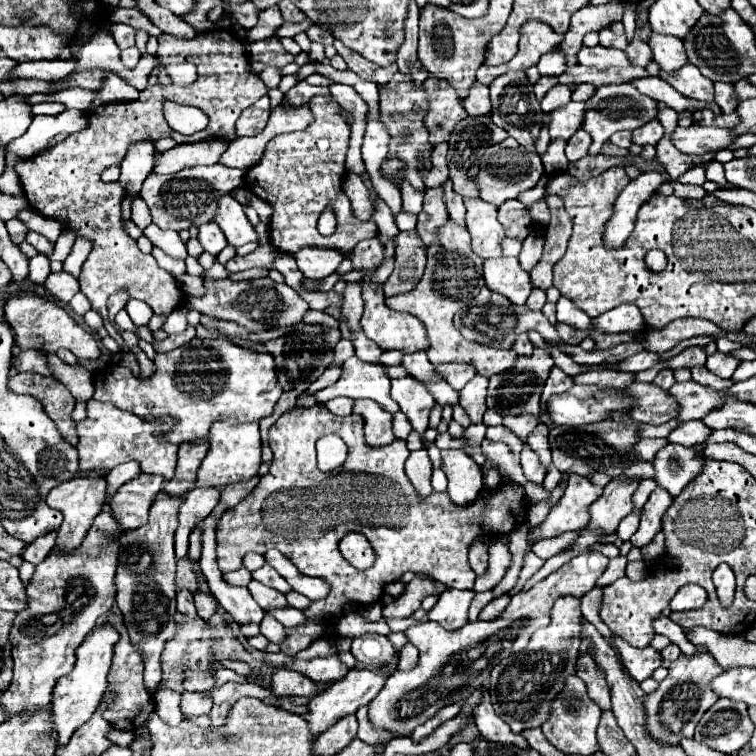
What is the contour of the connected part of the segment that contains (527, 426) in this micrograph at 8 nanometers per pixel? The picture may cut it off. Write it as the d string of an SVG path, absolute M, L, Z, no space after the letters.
M511 415L511 417L503 417L503 425L509 427L513 433L517 433L523 441L527 441L529 431L535 429L537 419L533 419L533 415Z

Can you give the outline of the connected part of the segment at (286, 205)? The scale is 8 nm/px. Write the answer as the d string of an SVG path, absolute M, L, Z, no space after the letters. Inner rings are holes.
M315 95L309 103L311 113L315 115L315 123L311 123L305 131L295 131L295 133L283 133L275 139L269 141L261 161L253 165L245 173L245 185L265 203L273 207L273 213L279 217L271 217L269 223L269 239L271 245L277 247L283 253L297 253L301 247L327 247L327 249L337 249L341 253L349 253L359 241L363 239L373 239L379 235L379 229L373 221L359 221L353 211L351 211L351 201L343 193L343 179L345 179L345 153L349 145L349 125L345 117L341 115L341 105L333 99L333 95ZM325 207L333 207L337 213L337 229L333 235L323 237L317 231L317 219Z

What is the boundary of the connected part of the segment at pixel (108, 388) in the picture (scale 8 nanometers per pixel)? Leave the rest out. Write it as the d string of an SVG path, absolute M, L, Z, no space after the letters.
M195 337L185 347L179 347L177 351L157 353L153 357L153 363L155 363L153 375L143 381L135 379L129 369L119 367L119 365L113 365L101 371L95 377L93 399L113 401L123 411L131 411L143 419L153 419L161 415L177 417L177 425L165 435L165 439L171 443L181 443L185 439L203 439L207 437L211 423L215 421L227 421L235 425L235 423L249 423L249 421L259 421L263 417L269 417L273 413L275 403L281 397L281 385L277 381L273 357L269 353L257 353L257 351L239 347L225 337L217 337L217 339Z

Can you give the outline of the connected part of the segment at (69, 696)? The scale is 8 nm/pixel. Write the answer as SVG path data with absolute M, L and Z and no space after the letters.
M101 625L95 627L85 641L77 649L77 661L75 667L69 675L61 677L57 681L57 687L53 687L53 701L51 701L51 711L53 711L53 725L57 731L57 747L69 743L69 735L77 727L81 727L97 709L97 703L101 701L105 689L107 689L107 673L111 667L111 657L113 657L113 647L119 639L119 633L111 625Z

